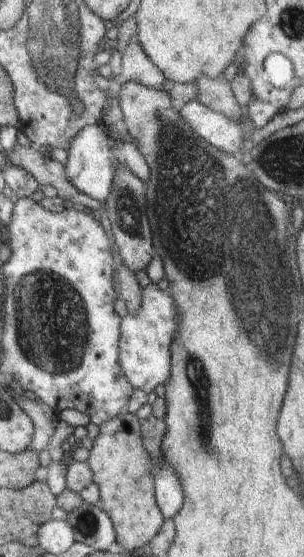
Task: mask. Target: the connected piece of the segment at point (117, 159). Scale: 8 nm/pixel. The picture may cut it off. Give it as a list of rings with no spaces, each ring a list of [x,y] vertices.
[[[92,124],[92,126],[78,132],[77,139],[68,150],[68,159],[64,164],[66,178],[70,180],[70,184],[78,192],[87,194],[90,198],[95,198],[100,202],[109,198],[110,191],[113,190],[114,186],[114,176],[117,175],[120,166],[126,166],[143,183],[150,180],[148,162],[142,156],[137,145],[133,142],[114,142],[108,131],[108,127],[104,128],[100,124]]]

